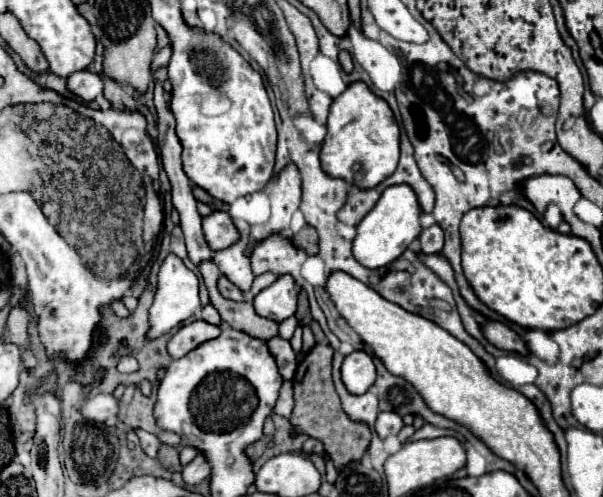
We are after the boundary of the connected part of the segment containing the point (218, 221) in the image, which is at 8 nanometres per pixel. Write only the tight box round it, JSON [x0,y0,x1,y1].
[202,211,238,251]

